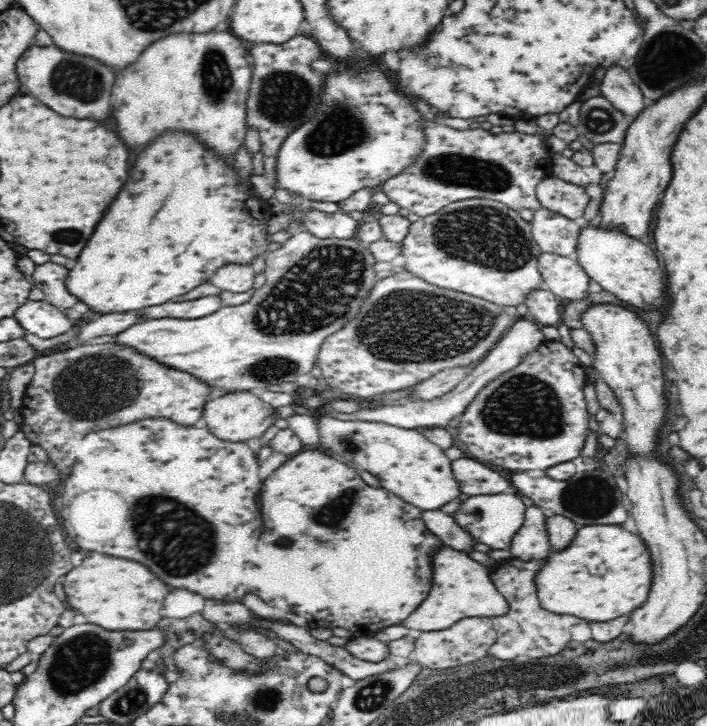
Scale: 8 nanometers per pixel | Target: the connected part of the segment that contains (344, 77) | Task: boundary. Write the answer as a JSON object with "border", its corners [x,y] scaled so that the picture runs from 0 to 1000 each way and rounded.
{"border":[[[530,83],[526,88],[515,91],[511,94],[511,101],[508,103],[495,103],[492,95],[487,98],[487,94],[481,95],[481,99],[475,103],[460,106],[457,113],[457,128],[454,129],[454,142],[448,149],[448,153],[443,157],[443,161],[433,168],[427,169],[424,176],[413,180],[413,185],[409,185],[409,189],[399,197],[396,207],[393,209],[390,220],[389,234],[389,248],[393,252],[396,260],[402,260],[409,264],[419,266],[437,277],[450,277],[450,278],[471,278],[481,280],[489,275],[489,273],[498,271],[498,267],[502,267],[504,263],[511,260],[526,260],[533,262],[540,255],[540,251],[546,251],[549,245],[566,240],[588,215],[591,209],[597,207],[600,196],[603,196],[603,189],[597,183],[597,167],[594,167],[594,157],[591,157],[591,150],[583,143],[584,138],[569,132],[569,127],[563,125],[563,120],[557,117],[557,110],[552,110],[554,105],[546,105],[546,102],[553,102],[550,99],[540,99],[536,84]]]}

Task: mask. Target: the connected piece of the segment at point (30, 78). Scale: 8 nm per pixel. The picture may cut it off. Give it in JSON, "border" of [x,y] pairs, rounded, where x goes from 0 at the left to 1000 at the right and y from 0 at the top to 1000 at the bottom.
{"border":[[[48,62],[37,67],[25,81],[23,96],[35,127],[48,129],[54,138],[59,138],[88,160],[133,163],[133,165],[156,160],[153,143],[161,118],[161,99],[130,80],[89,70],[79,63]]]}

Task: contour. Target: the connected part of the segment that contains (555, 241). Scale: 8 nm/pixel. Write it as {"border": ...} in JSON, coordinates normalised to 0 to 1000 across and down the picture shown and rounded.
{"border":[[[768,285],[754,293],[755,300],[748,309],[765,348],[815,355],[818,320],[825,310],[822,303],[808,303]]]}

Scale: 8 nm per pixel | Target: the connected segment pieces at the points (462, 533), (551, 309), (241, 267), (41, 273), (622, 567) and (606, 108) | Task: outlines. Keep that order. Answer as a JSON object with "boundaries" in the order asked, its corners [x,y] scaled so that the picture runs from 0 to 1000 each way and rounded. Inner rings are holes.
{"boundaries":[[[[622,701],[594,704],[597,704],[594,715],[600,718],[603,727],[611,731],[627,749],[655,760],[668,756],[672,748],[668,737],[645,722],[645,718],[634,707],[628,707]]],[[[769,394],[750,399],[741,410],[750,438],[767,449],[789,450],[795,446],[786,409],[781,401]]],[[[325,362],[311,366],[294,388],[325,404],[348,402],[356,397],[362,376],[352,364]]],[[[65,361],[51,366],[42,379],[48,395],[57,397],[62,404],[62,413],[86,426],[103,423],[110,419],[110,409],[99,405],[93,398],[93,380],[98,371],[76,361]]],[[[823,725],[815,733],[809,749],[792,760],[781,760],[775,774],[755,796],[761,810],[761,824],[767,837],[786,843],[786,846],[806,846],[818,848],[829,857],[860,857],[880,846],[891,846],[897,837],[914,829],[922,802],[919,785],[919,763],[908,744],[874,725]]],[[[851,131],[823,140],[816,178],[837,198],[877,198],[884,191],[894,160],[868,149]]]]}

